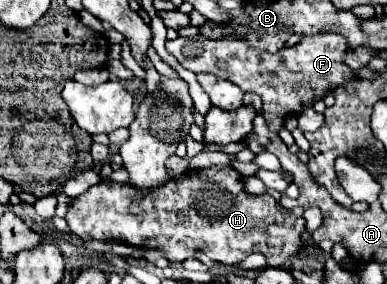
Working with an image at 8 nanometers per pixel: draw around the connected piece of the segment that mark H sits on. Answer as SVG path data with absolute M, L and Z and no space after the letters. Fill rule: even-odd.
M212 166L204 170L190 170L176 180L168 180L156 192L146 194L142 200L136 198L136 192L128 184L118 182L100 182L90 186L84 194L76 196L68 206L66 222L70 232L82 240L122 240L140 248L160 248L170 262L182 262L194 256L194 250L204 250L212 260L220 264L240 264L252 252L262 252L268 258L270 266L282 266L292 254L302 248L300 234L304 228L304 218L282 214L276 208L276 200L270 194L250 196L242 190L240 174L232 166ZM228 182L236 182L236 194L228 190Z

